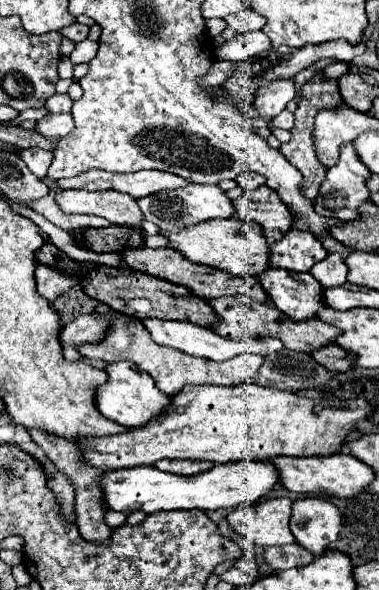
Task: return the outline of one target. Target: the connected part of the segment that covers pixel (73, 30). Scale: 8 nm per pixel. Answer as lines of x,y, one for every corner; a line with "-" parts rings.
74,22
72,26
62,28
62,30
60,30
60,34
62,34
64,38
70,38
72,42
80,42
80,40
84,40
84,38
88,36
88,26
82,26
82,24

